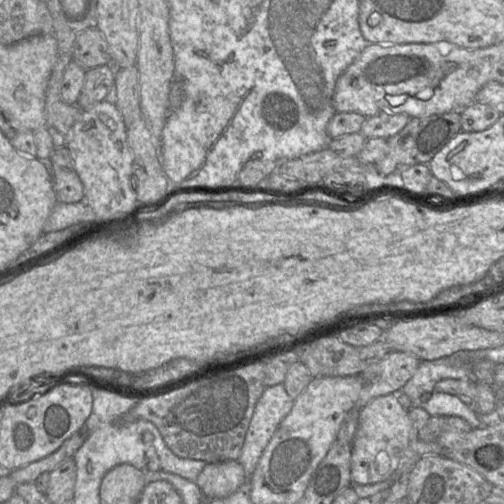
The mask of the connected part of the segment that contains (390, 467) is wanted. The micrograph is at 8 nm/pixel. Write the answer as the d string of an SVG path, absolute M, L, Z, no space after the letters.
M398 393L376 397L361 408L352 445L352 484L374 484L390 478L402 457L410 450L411 428L409 413L401 406Z

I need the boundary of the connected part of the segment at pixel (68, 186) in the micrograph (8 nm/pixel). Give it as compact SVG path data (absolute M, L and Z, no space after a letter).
M55 148L49 159L53 167L53 187L57 200L68 204L83 201L84 187L68 148Z

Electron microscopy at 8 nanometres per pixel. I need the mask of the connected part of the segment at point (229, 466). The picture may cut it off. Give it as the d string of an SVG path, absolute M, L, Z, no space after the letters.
M238 460L207 463L196 479L204 499L225 498L245 481L245 471Z

